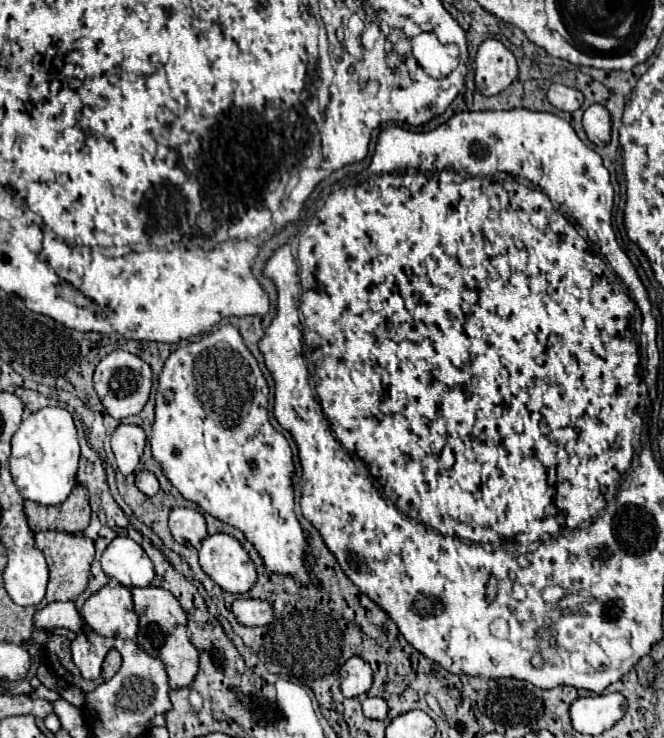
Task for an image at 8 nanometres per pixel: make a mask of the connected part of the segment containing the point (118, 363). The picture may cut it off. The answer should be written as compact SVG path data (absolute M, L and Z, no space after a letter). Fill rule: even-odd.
M117 349L99 361L99 365L95 367L93 383L105 411L115 419L125 419L129 415L137 415L147 403L151 391L151 367L137 355Z

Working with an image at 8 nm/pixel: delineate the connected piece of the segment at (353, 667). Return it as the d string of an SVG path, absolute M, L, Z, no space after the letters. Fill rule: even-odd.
M351 657L339 671L339 685L345 697L363 697L373 683L373 673L367 661Z

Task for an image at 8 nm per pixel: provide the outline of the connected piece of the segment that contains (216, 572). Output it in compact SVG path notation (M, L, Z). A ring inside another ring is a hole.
M231 535L207 537L199 549L201 569L227 593L241 595L257 581L257 571L243 545Z

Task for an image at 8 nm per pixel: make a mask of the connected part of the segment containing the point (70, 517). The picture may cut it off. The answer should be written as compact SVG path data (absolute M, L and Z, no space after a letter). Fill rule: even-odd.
M77 485L63 505L51 509L39 509L39 505L31 505L31 501L23 503L27 523L33 533L39 531L63 531L63 533L83 533L89 525L89 503L87 491L83 485Z

